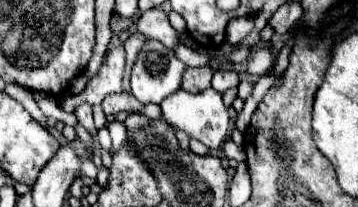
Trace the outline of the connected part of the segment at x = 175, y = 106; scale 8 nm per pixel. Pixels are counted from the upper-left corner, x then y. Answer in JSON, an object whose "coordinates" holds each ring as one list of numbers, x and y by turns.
{"coordinates":[[206,88,200,94,190,94,190,92,184,92,184,90,176,90,176,94,168,96,160,104,160,108,162,108,162,116,164,116,164,120,168,124,172,124,174,128,184,130,190,138,200,140,210,150,222,148,222,144,228,138,230,114,228,114,228,108,226,108,226,104,222,100,222,94,216,92,216,90,212,90,212,88]]}

